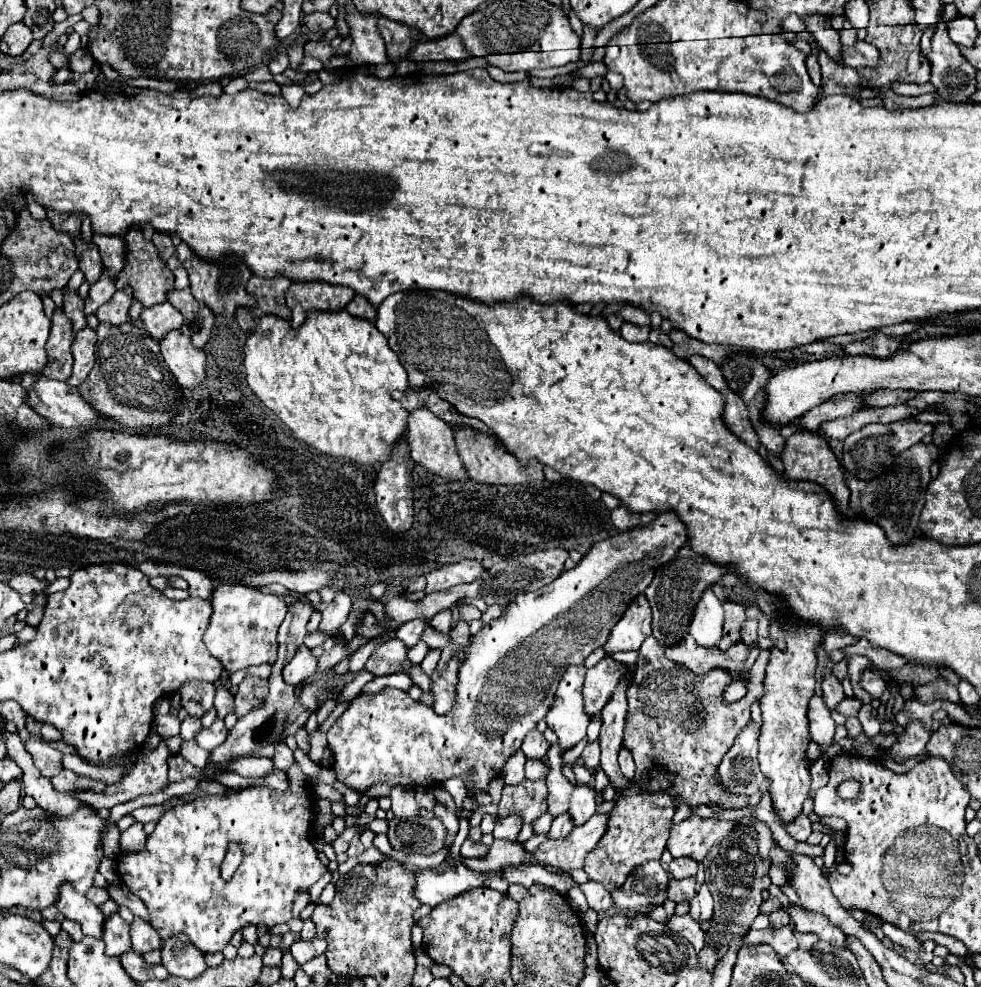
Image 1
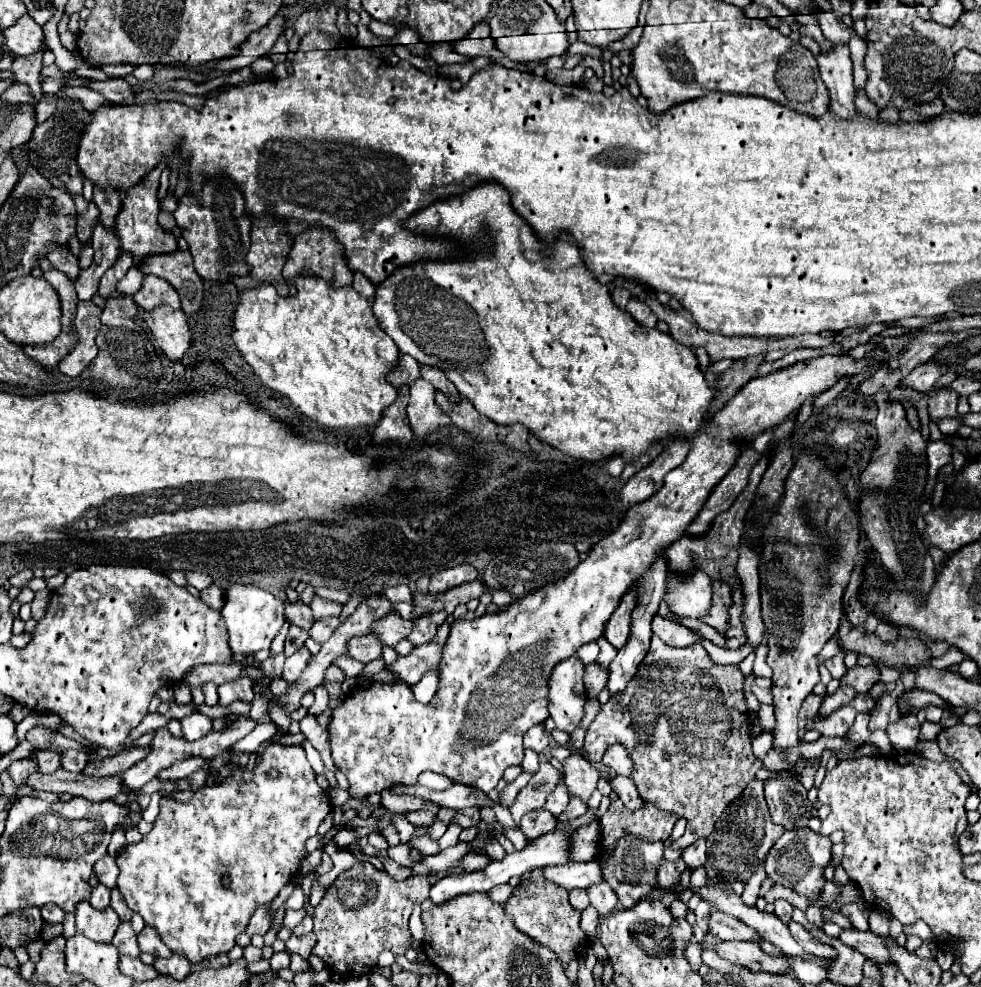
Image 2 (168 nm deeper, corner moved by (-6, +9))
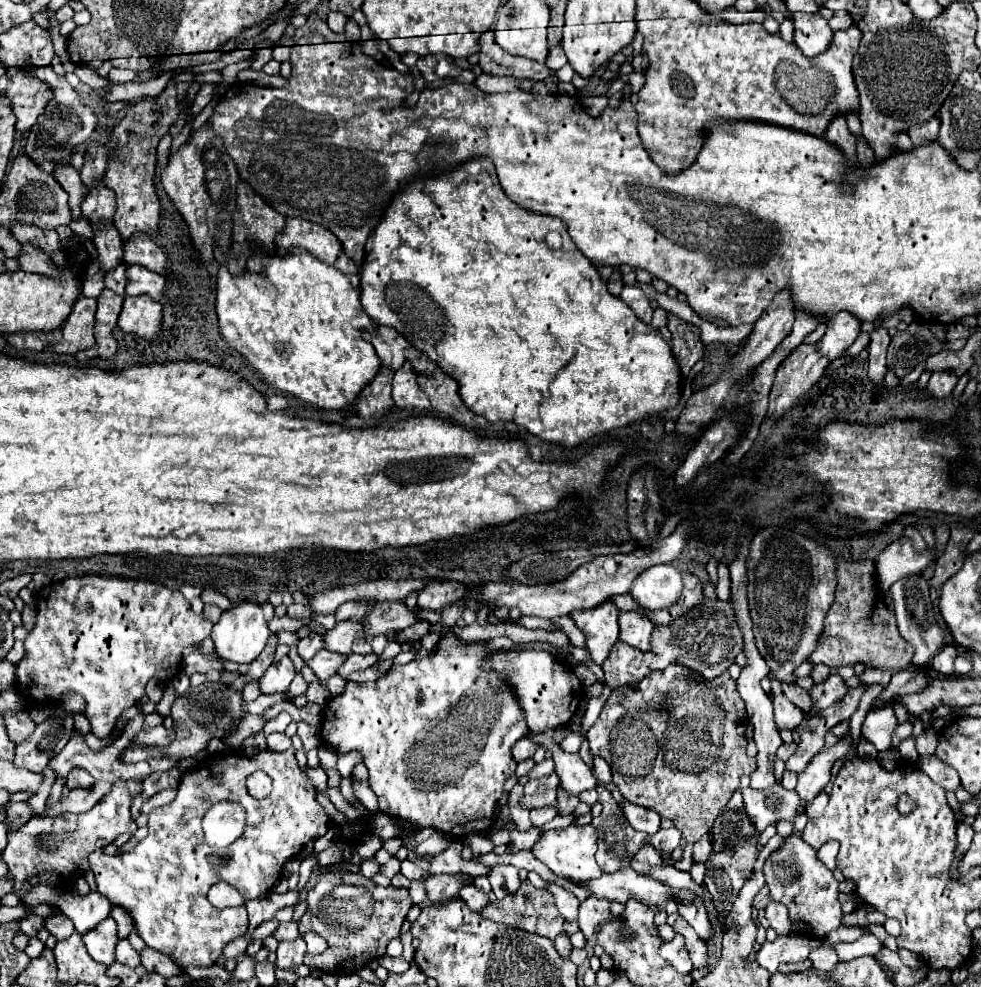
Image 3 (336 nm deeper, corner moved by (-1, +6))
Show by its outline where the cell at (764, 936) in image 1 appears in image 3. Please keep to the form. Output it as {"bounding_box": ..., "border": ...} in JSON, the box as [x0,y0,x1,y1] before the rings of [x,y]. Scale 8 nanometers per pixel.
{"bounding_box":[809,945,839,971],"border":[[[821,945],[821,947],[811,949],[811,953],[809,953],[809,961],[813,963],[815,969],[831,971],[831,967],[835,967],[835,963],[839,961],[839,957],[837,957],[837,953],[835,953],[831,947]]]}

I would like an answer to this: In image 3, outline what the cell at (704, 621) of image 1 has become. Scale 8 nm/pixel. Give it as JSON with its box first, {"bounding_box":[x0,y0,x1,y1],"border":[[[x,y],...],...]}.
{"bounding_box":[631,565,683,609],"border":[[[655,565],[643,571],[631,585],[631,595],[645,609],[667,609],[675,605],[683,591],[681,571],[673,565]]]}

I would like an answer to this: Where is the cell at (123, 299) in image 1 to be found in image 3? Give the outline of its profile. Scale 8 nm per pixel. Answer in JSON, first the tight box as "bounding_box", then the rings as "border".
{"bounding_box":[93,225,123,273],"border":[[[113,225],[103,227],[103,231],[93,237],[93,241],[99,253],[99,263],[103,273],[109,273],[111,269],[123,265],[123,239],[119,239]]]}

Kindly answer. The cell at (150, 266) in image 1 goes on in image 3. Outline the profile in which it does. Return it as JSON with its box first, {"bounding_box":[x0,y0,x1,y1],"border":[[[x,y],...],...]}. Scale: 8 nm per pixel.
{"bounding_box":[103,81,187,241],"border":[[[169,81],[161,95],[145,97],[127,109],[121,123],[113,129],[111,137],[111,153],[109,153],[109,169],[103,177],[103,183],[115,191],[117,199],[117,213],[115,213],[115,227],[123,241],[127,241],[133,233],[145,233],[155,237],[159,231],[159,197],[153,187],[155,175],[155,155],[161,137],[169,131],[173,121],[181,115],[187,97],[177,101],[177,83]]]}

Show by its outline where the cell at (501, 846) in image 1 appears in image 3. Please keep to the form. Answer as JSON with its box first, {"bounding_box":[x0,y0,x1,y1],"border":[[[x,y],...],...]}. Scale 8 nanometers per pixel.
{"bounding_box":[425,873,469,903],"border":[[[455,873],[455,875],[431,875],[425,881],[425,889],[427,889],[427,899],[431,903],[439,903],[439,901],[447,901],[457,897],[457,893],[469,883],[469,875],[467,873]]]}

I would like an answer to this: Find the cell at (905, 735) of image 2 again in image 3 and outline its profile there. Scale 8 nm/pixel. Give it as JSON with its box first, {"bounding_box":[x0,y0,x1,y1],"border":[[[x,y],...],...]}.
{"bounding_box":[861,707,899,751],"border":[[[883,707],[883,709],[871,709],[867,719],[863,721],[861,733],[869,743],[877,747],[877,751],[891,749],[891,737],[897,729],[899,721],[895,717],[893,707]]]}

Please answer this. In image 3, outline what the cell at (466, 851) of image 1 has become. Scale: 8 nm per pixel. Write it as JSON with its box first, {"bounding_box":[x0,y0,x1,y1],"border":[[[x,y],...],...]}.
{"bounding_box":[487,865,519,899],"border":[[[493,865],[489,869],[487,875],[497,899],[503,899],[505,893],[509,891],[517,891],[519,889],[519,875],[517,875],[517,867],[513,865]]]}

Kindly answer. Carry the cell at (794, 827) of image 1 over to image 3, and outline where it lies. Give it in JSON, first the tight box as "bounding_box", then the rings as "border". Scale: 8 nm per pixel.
{"bounding_box":[743,783,801,831],"border":[[[775,783],[769,789],[747,787],[743,789],[743,801],[757,831],[763,831],[773,823],[777,825],[779,821],[793,821],[801,803],[797,791],[785,789],[781,783]]]}

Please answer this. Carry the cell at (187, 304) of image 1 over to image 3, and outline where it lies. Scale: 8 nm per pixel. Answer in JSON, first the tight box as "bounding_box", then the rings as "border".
{"bounding_box":[123,235,169,277],"border":[[[133,235],[123,245],[123,251],[125,251],[125,265],[127,267],[141,265],[149,271],[163,275],[163,277],[169,275],[169,271],[167,271],[169,259],[167,259],[165,251],[153,239],[147,239],[147,235]]]}

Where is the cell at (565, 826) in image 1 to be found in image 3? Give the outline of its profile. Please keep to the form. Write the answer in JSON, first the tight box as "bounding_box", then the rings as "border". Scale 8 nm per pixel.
{"bounding_box":[557,787,579,815],"border":[[[559,787],[559,791],[557,791],[557,809],[559,809],[559,813],[561,815],[571,815],[577,805],[579,805],[579,797],[567,793]]]}

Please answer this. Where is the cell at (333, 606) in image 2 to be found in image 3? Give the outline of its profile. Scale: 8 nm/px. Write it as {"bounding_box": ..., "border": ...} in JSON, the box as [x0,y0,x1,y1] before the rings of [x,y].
{"bounding_box":[335,603,367,621],"border":[[[343,603],[337,613],[335,613],[335,619],[337,621],[343,621],[343,619],[363,619],[367,613],[367,603]]]}

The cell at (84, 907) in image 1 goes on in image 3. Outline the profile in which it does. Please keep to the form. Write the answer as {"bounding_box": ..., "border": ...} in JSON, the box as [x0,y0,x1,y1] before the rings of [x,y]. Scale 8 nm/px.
{"bounding_box":[83,917,117,965],"border":[[[107,917],[103,923],[99,923],[95,929],[87,931],[83,935],[83,941],[87,945],[89,955],[105,965],[111,965],[115,961],[115,943],[117,943],[117,923]]]}

